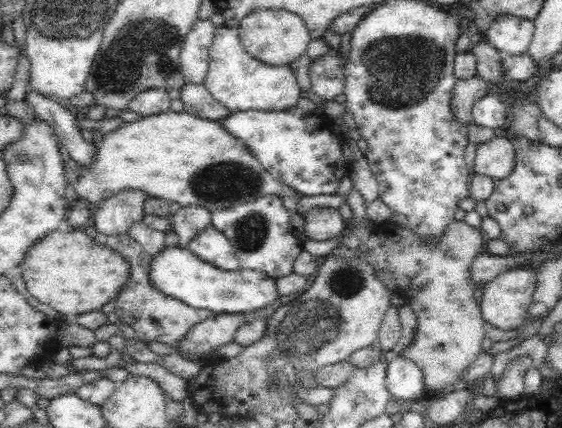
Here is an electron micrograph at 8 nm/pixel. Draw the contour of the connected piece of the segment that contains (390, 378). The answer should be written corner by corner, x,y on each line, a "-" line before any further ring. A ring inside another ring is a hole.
392,356
386,367
386,388
394,398
425,401
431,397
423,381
422,370
407,358

